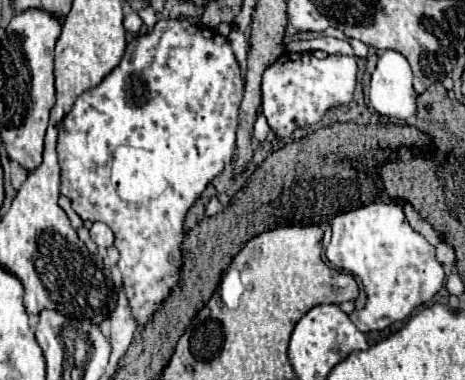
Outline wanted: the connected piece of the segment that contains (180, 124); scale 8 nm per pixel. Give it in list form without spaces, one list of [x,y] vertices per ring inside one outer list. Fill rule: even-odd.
[[[159,20],[149,34],[137,36],[127,46],[121,62],[95,88],[83,92],[77,98],[73,110],[63,120],[57,140],[61,194],[71,200],[73,210],[83,220],[99,220],[113,230],[115,248],[121,254],[117,268],[123,276],[123,288],[129,298],[131,316],[141,328],[163,306],[163,300],[179,282],[179,270],[183,266],[183,220],[189,208],[207,188],[207,184],[223,172],[225,162],[231,162],[235,154],[235,132],[241,98],[243,82],[235,54],[225,36],[215,30],[193,26],[187,20]],[[121,144],[163,154],[169,204],[151,206],[147,200],[127,202],[115,194],[115,188],[111,188],[111,160],[115,148]]]

